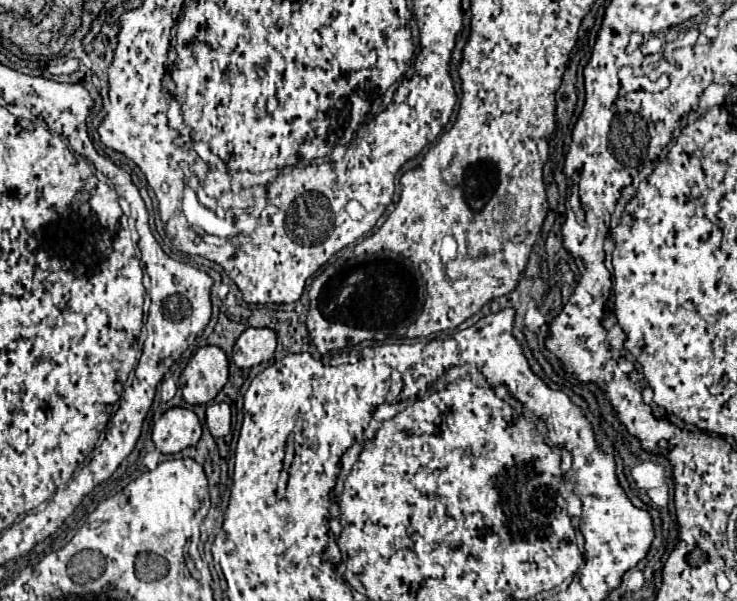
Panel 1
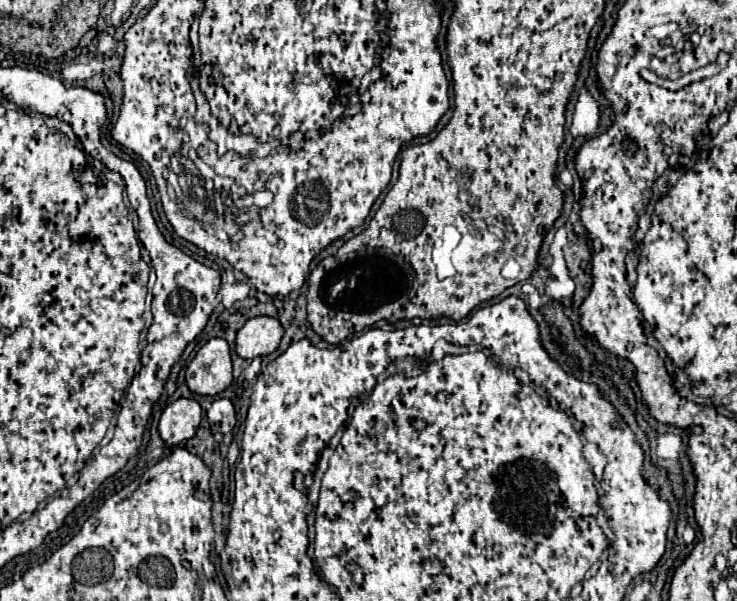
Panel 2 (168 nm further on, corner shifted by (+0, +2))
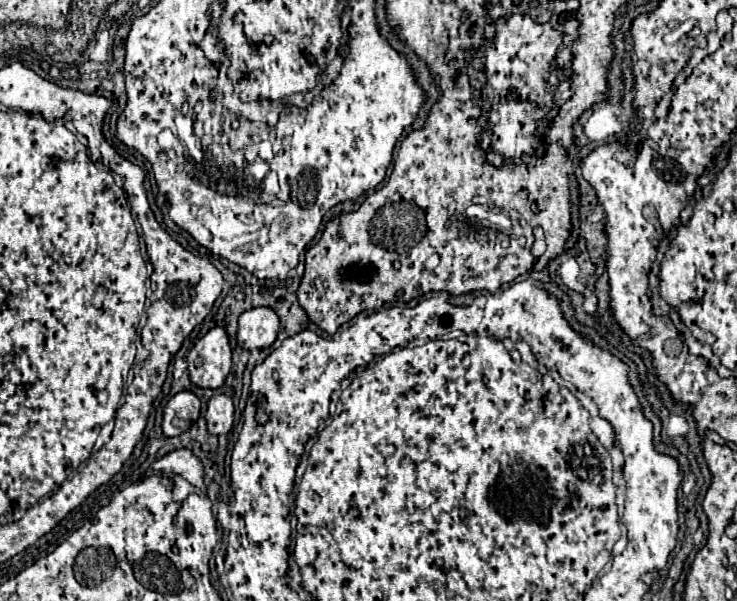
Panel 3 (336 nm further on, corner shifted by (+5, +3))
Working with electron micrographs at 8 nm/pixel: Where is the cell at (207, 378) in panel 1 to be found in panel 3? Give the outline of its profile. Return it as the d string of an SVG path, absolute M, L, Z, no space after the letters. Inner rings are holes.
M222 326L204 334L188 354L190 380L200 388L220 388L232 368L232 348Z

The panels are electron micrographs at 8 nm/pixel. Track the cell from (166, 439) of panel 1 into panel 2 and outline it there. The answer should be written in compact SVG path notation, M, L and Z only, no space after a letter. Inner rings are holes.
M177 399L165 407L159 421L159 435L169 445L175 447L183 441L195 437L201 423L201 407L195 399Z

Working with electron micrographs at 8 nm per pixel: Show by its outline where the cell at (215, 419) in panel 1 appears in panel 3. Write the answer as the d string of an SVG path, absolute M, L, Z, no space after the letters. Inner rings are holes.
M218 394L210 398L208 410L206 410L206 422L208 422L208 432L214 436L228 434L232 430L234 422L234 404L228 396Z

